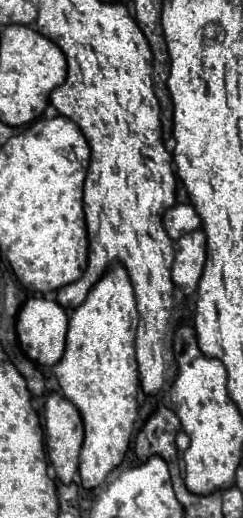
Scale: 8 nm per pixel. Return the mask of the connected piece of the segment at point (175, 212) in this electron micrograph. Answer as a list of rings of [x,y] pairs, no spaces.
[[[174,205],[164,215],[164,225],[166,225],[166,231],[170,233],[170,237],[174,241],[178,241],[184,233],[190,233],[192,229],[200,229],[202,221],[200,221],[200,215],[196,213],[194,205]]]

